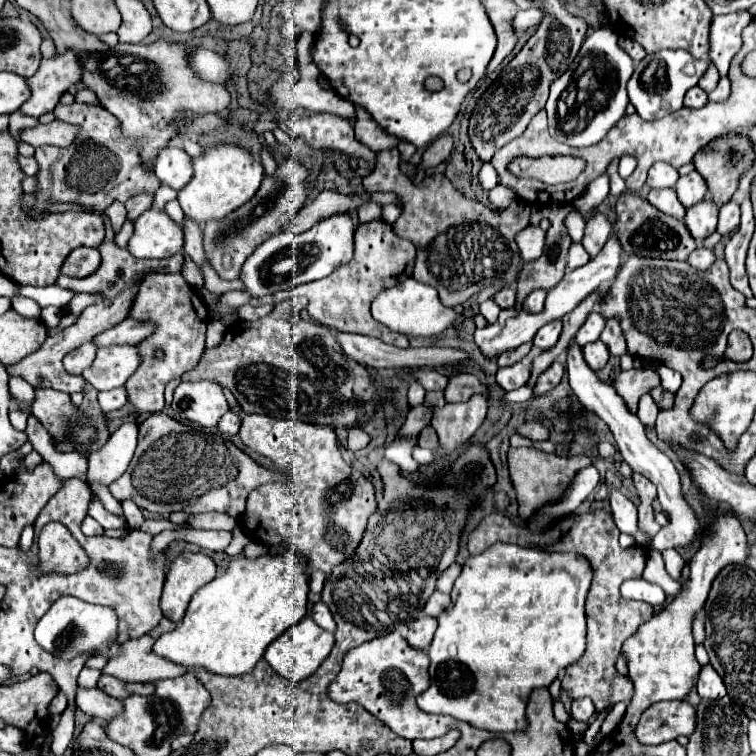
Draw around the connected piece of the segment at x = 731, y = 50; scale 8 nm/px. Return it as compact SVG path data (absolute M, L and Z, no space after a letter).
M737 11L729 15L713 17L709 33L709 57L719 69L719 75L727 75L731 59L741 49L741 31L753 21L749 11Z

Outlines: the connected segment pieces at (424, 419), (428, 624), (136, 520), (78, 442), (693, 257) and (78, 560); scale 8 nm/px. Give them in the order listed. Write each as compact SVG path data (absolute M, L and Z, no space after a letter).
M425 405L413 407L413 409L407 413L407 419L405 419L405 423L401 425L399 433L401 433L401 435L407 435L407 437L409 437L409 433L413 433L413 437L415 437L415 435L421 433L423 427L427 427L427 425L431 423L431 417L433 417L433 411L431 411L429 407L425 407Z
M421 617L409 625L407 641L415 649L427 649L433 641L433 633L437 629L437 619L433 617Z
M125 501L125 503L121 503L121 505L123 505L123 511L125 511L125 517L127 517L127 523L129 523L129 525L139 527L139 525L145 521L145 517L143 517L141 509L139 509L135 503Z
M35 389L35 399L29 405L41 425L49 431L53 443L71 443L75 449L87 449L97 439L97 427L73 405L67 393L55 389Z
M699 247L695 249L691 255L689 255L689 265L693 269L699 269L699 271L705 271L713 265L715 261L715 255L713 255L713 249L705 249L705 247Z
M49 523L39 535L39 559L43 571L75 573L87 565L87 555L61 523Z

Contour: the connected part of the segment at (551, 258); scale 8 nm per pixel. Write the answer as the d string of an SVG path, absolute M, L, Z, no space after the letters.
M557 201L551 203L551 215L549 215L551 227L547 231L543 255L521 269L517 281L517 303L513 305L513 311L523 311L523 301L529 291L541 287L553 287L565 275L567 251L573 243L565 229L565 217L569 215L569 209L573 209L573 205L563 205Z

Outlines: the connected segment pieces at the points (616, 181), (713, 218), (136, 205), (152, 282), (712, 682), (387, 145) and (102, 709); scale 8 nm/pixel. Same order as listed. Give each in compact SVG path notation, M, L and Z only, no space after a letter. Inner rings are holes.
M613 161L611 165L609 165L609 169L607 169L607 175L609 175L609 181L611 181L611 195L613 197L619 197L619 195L623 195L623 191L625 191L625 181L621 179L621 175L617 173L617 161Z
M705 197L697 205L689 207L685 213L685 225L689 233L697 239L703 241L707 235L711 235L717 227L717 205L711 201L711 197Z
M137 195L137 197L129 199L125 203L127 213L129 213L129 219L137 219L143 211L147 211L151 207L151 203L153 203L153 195Z
M151 271L151 273L145 273L145 277L137 285L137 293L135 293L129 317L133 317L135 321L153 321L155 331L137 345L137 351L141 353L141 365L125 383L127 399L139 415L159 413L165 407L165 401L163 401L165 385L171 379L177 379L183 373L191 371L203 355L209 311L205 301L197 293L197 289L191 287L181 273ZM157 349L165 351L165 361L155 359Z
M711 665L701 669L699 681L697 681L697 691L703 699L723 699L727 695L721 677L717 675L717 671Z
M355 105L355 115L357 115L355 135L357 135L359 143L365 143L365 147L369 147L375 153L397 147L400 140L397 137L393 137L393 135L389 135L387 131L379 129L375 125L373 117L369 117L369 113L365 113L365 109L361 109L359 105Z
M99 687L95 689L77 689L77 707L85 711L87 715L101 719L105 723L113 721L113 717L119 717L123 713L123 703L119 699L109 697Z

